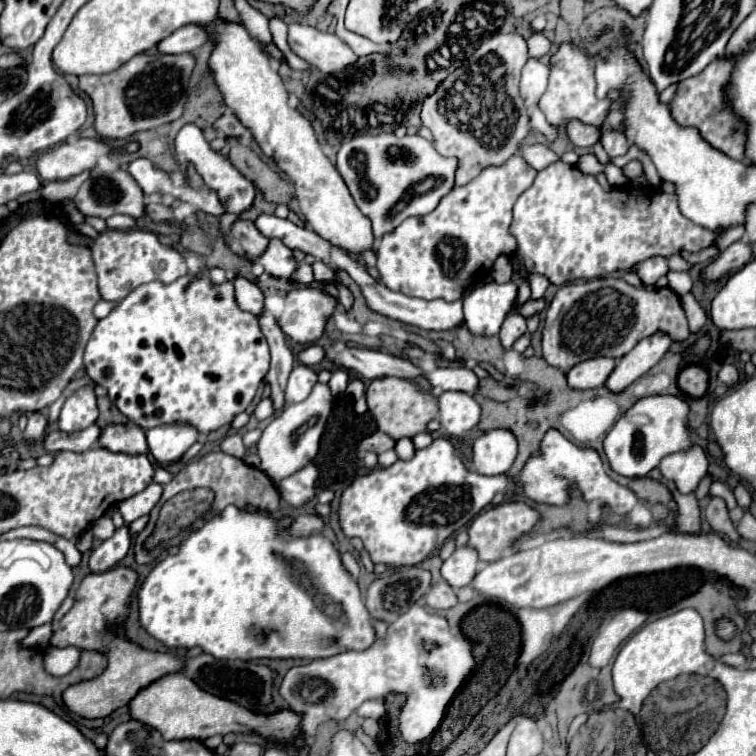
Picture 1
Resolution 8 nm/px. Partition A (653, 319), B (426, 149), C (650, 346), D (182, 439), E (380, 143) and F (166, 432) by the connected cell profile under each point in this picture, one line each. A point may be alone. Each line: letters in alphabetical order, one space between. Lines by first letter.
A
B E
C
D F

